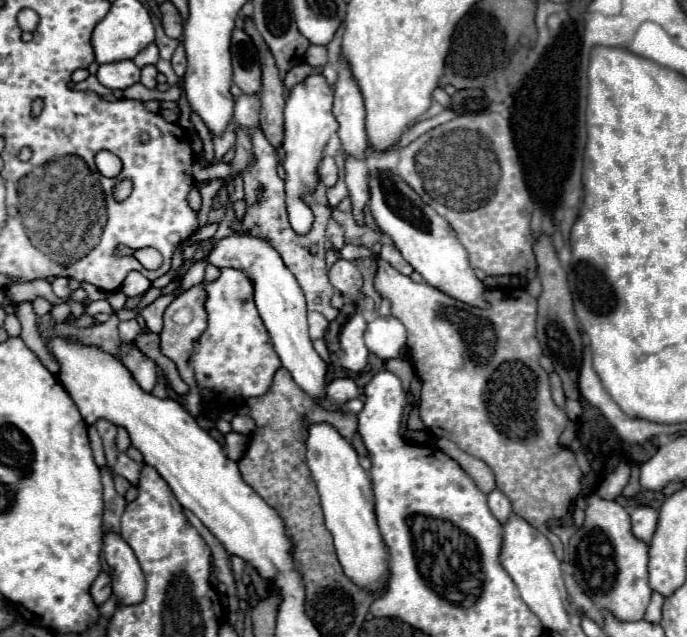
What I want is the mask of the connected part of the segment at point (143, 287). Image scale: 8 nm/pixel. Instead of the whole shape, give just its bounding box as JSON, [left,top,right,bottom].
[121,271,151,297]

